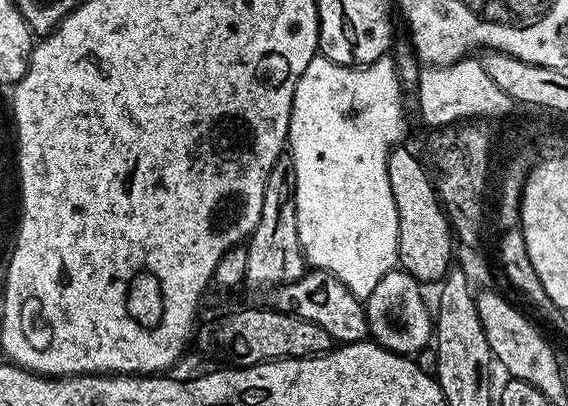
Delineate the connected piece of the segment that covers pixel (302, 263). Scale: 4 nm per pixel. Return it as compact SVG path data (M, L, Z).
M283 153L267 173L267 189L263 189L263 213L259 225L247 240L247 273L245 283L272 289L280 283L295 281L307 270L305 254L299 241L299 221L295 205L295 169L293 156Z

